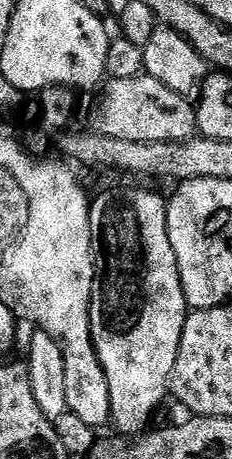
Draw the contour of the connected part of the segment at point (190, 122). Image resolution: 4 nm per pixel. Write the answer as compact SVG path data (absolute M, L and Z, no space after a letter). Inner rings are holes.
M142 74L135 78L110 79L104 88L101 101L93 108L92 127L96 131L111 138L127 138L127 142L192 140L197 132L194 101L175 90L167 90L167 86L155 82L155 78Z

